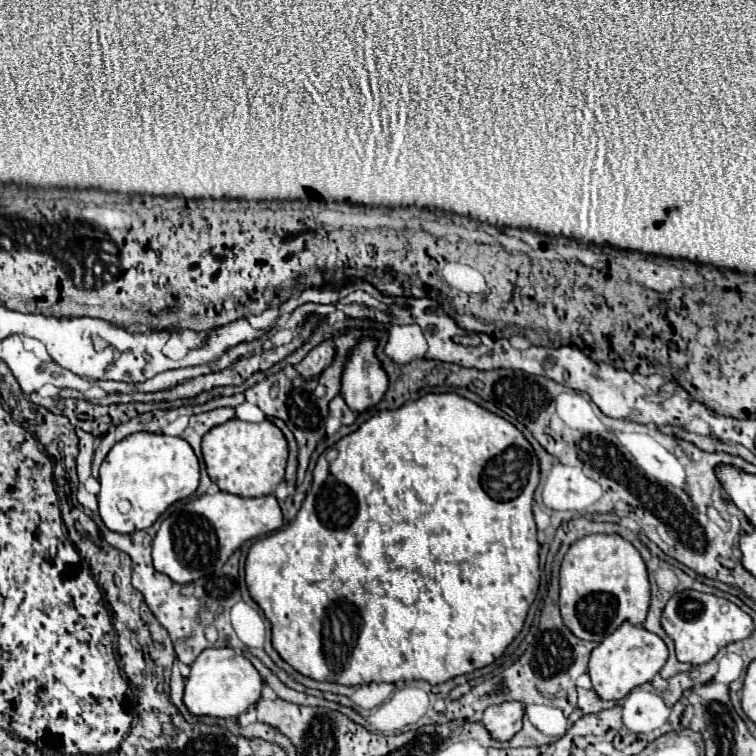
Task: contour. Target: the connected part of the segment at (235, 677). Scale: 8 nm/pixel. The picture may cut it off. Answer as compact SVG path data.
M210 647L204 649L196 661L190 665L192 673L186 679L184 703L194 715L214 715L214 717L230 717L236 719L244 713L252 703L260 699L262 677L254 669L254 665L238 651L230 647Z

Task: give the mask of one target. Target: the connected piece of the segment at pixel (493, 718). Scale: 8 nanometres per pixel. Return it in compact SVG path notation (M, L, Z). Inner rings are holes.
M508 701L500 705L490 705L484 711L482 723L490 731L490 735L498 741L512 739L522 729L524 705L520 701Z

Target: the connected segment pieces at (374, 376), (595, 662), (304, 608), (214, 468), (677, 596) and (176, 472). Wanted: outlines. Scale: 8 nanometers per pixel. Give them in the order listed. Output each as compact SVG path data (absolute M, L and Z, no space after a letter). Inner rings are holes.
M360 337L342 371L340 395L358 413L376 405L388 389L388 375L376 357L376 347L378 339Z
M624 621L618 629L614 629L594 651L590 657L588 673L592 677L592 689L602 699L622 699L626 697L634 687L644 685L654 679L654 675L664 667L668 659L668 647L666 643L656 635L644 629L642 625L632 625Z
M428 393L424 397L420 397L418 401L408 401L398 409L386 409L386 411L378 411L376 415L372 415L368 421L364 421L354 433L348 433L346 437L342 437L334 448L338 452L338 456L334 461L326 461L324 455L320 455L316 467L314 467L314 483L312 489L306 493L306 499L296 515L296 519L286 527L286 529L278 529L266 537L260 537L258 541L254 541L254 545L248 551L246 557L246 585L248 591L252 595L252 599L260 605L260 609L264 611L266 619L272 625L272 645L274 649L280 653L280 657L290 663L296 671L300 671L306 677L312 677L316 681L338 681L342 685L362 685L362 683L372 683L372 681L386 681L386 683L402 683L402 681L414 681L414 679L424 679L432 685L444 683L452 677L470 673L474 669L486 667L490 665L494 659L498 659L504 649L514 641L514 637L522 631L524 619L528 615L528 609L536 597L536 589L540 583L540 567L538 567L538 539L536 539L536 523L534 523L534 515L532 515L532 497L534 497L534 489L538 485L540 479L540 465L538 465L538 457L532 449L532 445L526 441L526 437L522 435L522 431L518 431L510 421L506 421L504 417L494 415L492 411L476 405L470 399L464 399L456 393Z
M234 417L212 427L202 437L202 457L212 483L222 491L240 497L260 497L272 495L276 485L284 479L288 443L284 433L268 419L260 423L246 423Z
M686 589L672 595L662 615L662 627L676 645L678 661L686 661L692 665L702 665L710 661L718 653L718 649L722 649L728 643L746 639L754 631L752 617L744 613L738 605L734 605L728 599L716 597L710 593L700 593L694 589ZM686 613L692 617L688 619Z
M138 431L118 441L100 465L100 517L116 533L134 533L150 527L174 501L190 497L200 479L198 457L188 441L172 435Z

